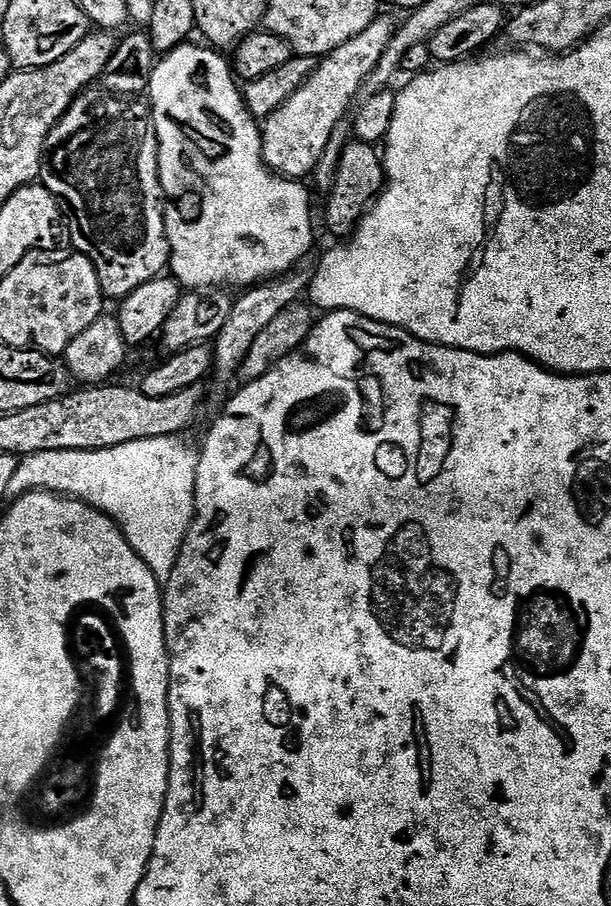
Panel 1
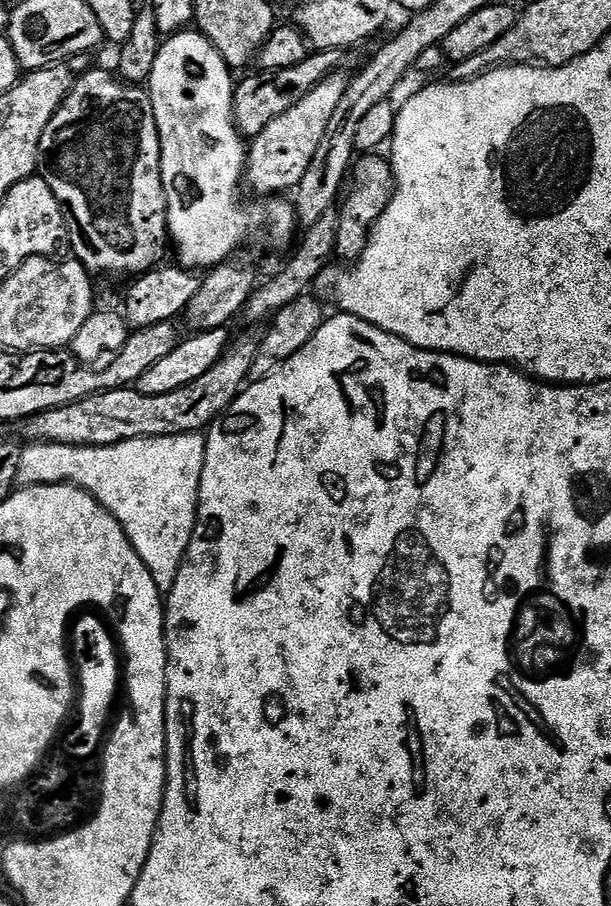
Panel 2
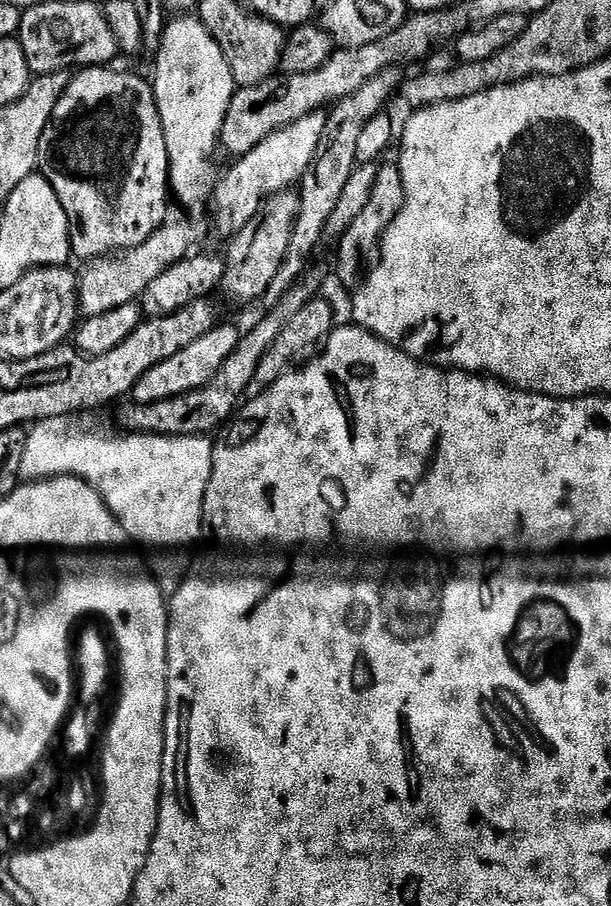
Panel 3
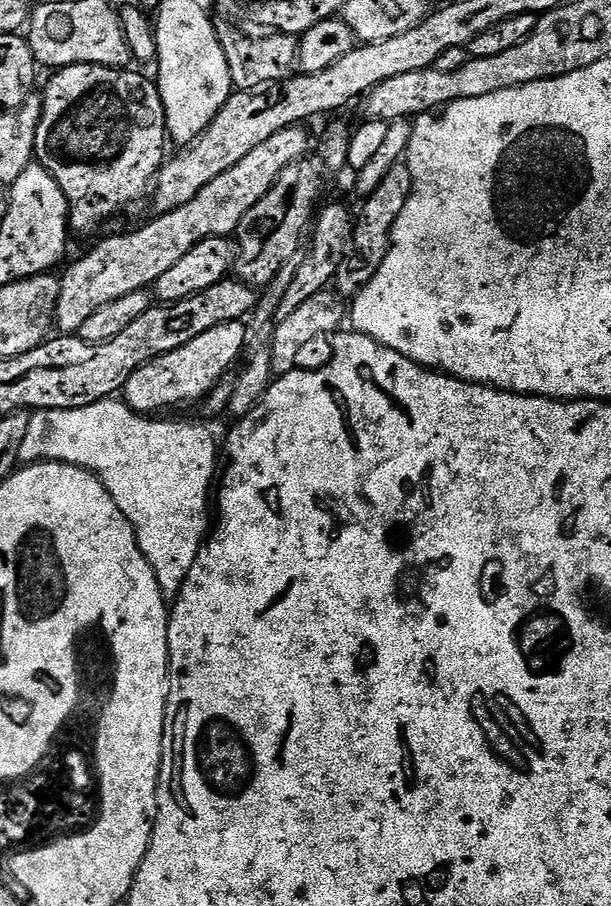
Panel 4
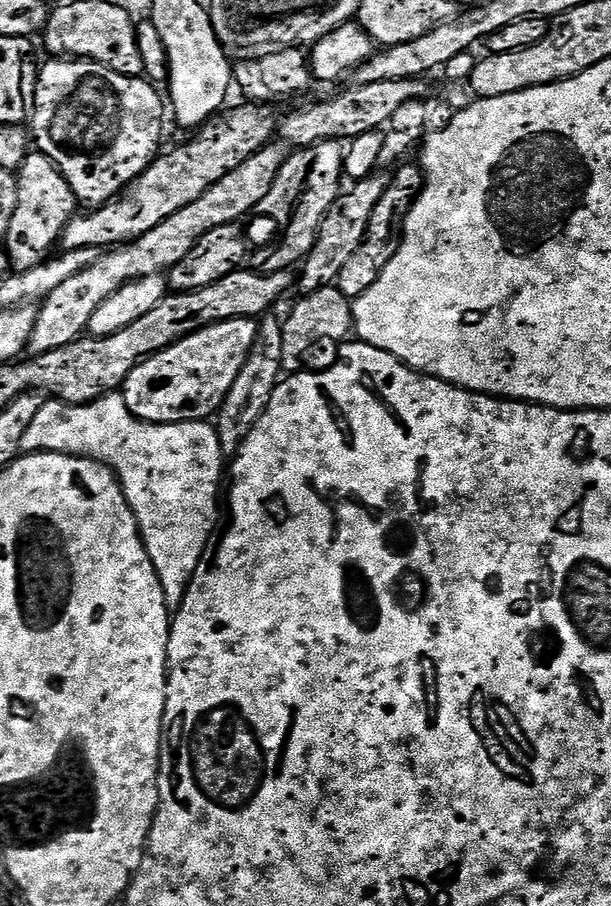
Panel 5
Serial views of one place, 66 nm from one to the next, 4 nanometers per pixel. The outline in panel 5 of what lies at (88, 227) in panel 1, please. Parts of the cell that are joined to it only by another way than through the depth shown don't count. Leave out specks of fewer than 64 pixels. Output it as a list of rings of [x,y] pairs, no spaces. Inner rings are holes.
[[[48,58],[39,65],[30,136],[35,151],[56,164],[81,205],[110,203],[161,155],[166,104],[156,92],[151,80],[118,74],[93,60]]]

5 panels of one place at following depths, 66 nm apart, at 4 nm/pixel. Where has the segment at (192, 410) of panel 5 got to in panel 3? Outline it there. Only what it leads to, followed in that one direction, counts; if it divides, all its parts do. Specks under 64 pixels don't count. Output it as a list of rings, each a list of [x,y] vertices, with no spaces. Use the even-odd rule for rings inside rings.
[[[217,323],[215,328],[202,334],[198,342],[190,342],[186,350],[178,350],[174,358],[166,358],[166,362],[158,362],[158,366],[146,370],[146,374],[142,374],[142,378],[138,378],[138,382],[132,387],[131,399],[138,404],[160,402],[162,398],[174,398],[178,394],[200,388],[206,382],[210,382],[210,378],[218,374],[222,362],[226,362],[226,358],[234,354],[242,335],[241,329],[238,330],[234,325],[224,323]]]

